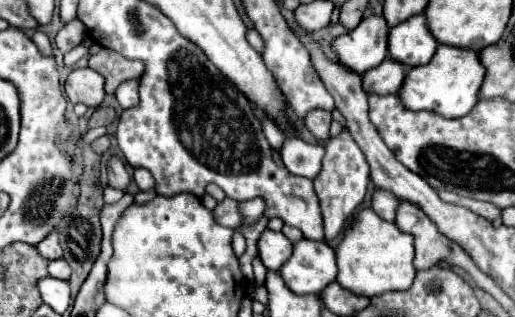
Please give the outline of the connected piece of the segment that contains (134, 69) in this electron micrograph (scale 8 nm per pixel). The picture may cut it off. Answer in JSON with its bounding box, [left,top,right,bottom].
[88,48,144,94]

